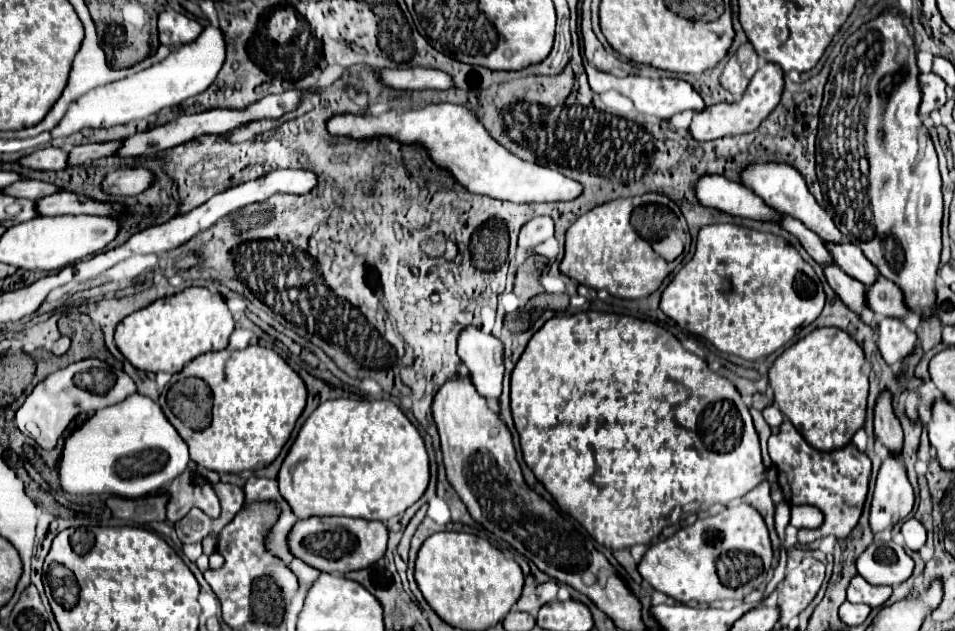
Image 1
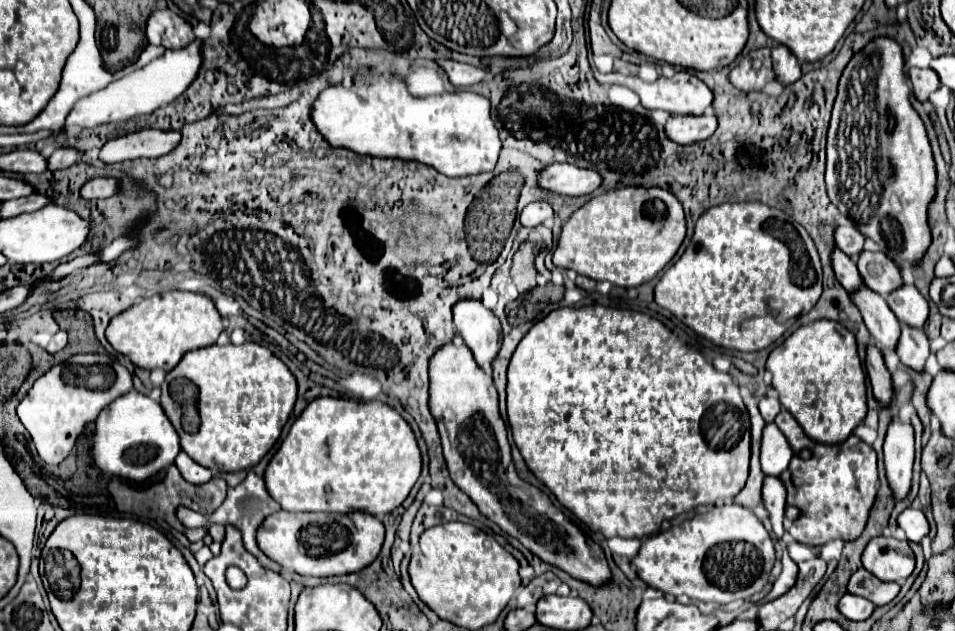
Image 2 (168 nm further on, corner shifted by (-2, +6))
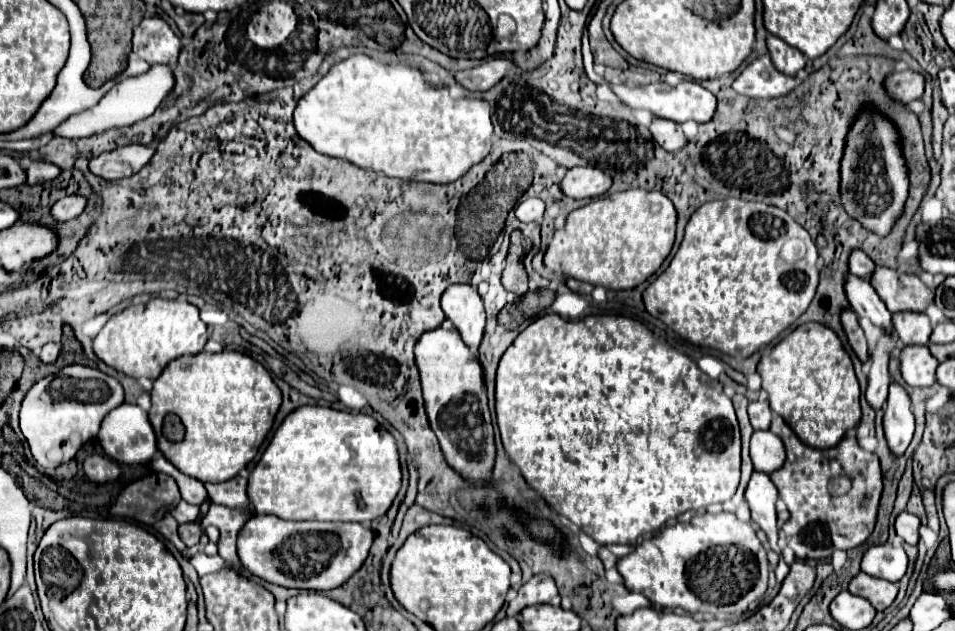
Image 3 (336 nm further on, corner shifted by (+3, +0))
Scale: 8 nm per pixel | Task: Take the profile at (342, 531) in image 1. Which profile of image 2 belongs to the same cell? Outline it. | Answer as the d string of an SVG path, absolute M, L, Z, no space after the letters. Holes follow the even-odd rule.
M278 510L264 518L258 530L258 546L260 550L278 562L282 568L294 570L300 576L342 576L360 572L364 566L372 564L378 556L384 542L384 524L366 512L350 512L350 514L326 514L326 512L286 512Z

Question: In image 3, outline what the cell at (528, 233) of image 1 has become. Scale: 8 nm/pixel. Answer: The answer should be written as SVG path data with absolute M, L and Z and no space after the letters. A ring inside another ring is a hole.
M529 198L529 200L523 200L523 202L517 206L515 216L517 216L521 222L529 224L529 222L539 220L539 218L543 216L543 210L545 210L543 200L539 200L539 198Z

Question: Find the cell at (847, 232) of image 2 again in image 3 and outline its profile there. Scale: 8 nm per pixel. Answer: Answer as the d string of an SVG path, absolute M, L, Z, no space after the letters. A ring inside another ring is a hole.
M859 248L851 250L851 254L849 254L849 272L851 274L867 278L873 272L873 268L875 268L875 264L869 260L869 256L863 250L859 250Z

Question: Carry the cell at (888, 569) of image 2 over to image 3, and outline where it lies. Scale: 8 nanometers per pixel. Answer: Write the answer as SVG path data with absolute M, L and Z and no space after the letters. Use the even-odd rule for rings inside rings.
M891 544L871 546L861 560L861 570L887 582L899 582L907 572L907 554Z

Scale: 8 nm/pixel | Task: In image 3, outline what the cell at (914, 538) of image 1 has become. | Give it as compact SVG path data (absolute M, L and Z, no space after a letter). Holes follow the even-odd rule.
M901 512L897 516L897 522L895 522L897 534L903 536L903 540L907 544L917 544L917 540L919 540L919 526L921 526L921 520L915 514L909 514L909 512Z

